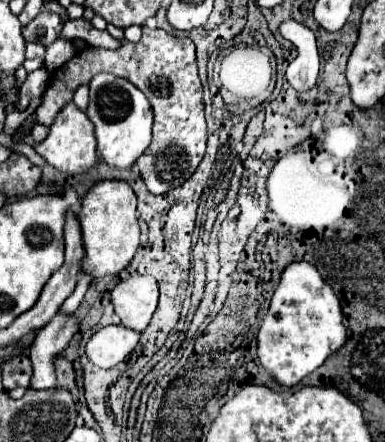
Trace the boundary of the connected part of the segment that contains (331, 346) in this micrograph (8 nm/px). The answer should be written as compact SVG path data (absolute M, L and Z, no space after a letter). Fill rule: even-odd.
M306 262L290 264L282 274L282 280L272 296L268 314L262 320L262 326L258 330L258 338L260 338L258 360L260 360L260 364L266 368L266 372L280 386L286 386L286 388L296 386L304 376L308 376L318 366L322 366L324 360L346 342L346 328L344 328L342 320L344 320L342 306L340 306L336 294L330 290L330 286L326 286L326 282L320 278L318 270L314 270L314 266L310 266Z

